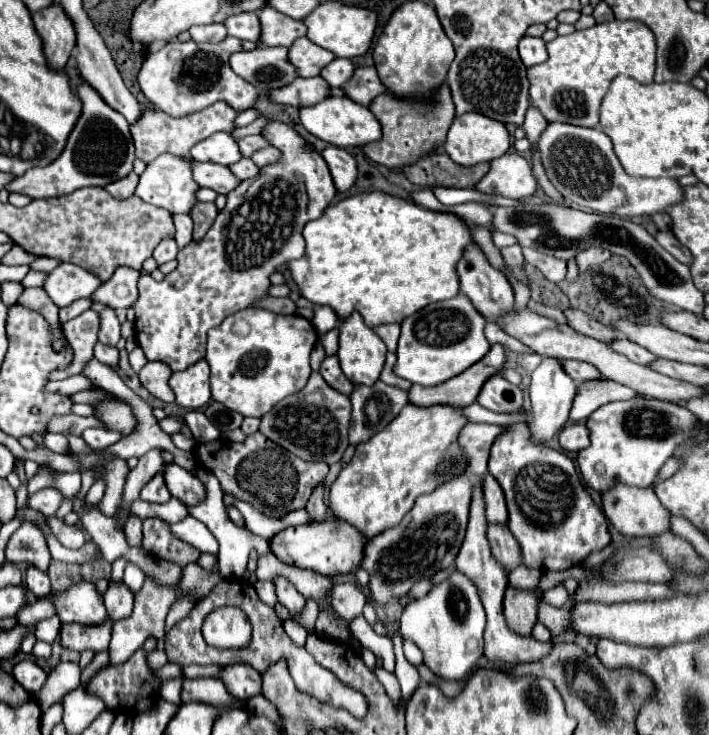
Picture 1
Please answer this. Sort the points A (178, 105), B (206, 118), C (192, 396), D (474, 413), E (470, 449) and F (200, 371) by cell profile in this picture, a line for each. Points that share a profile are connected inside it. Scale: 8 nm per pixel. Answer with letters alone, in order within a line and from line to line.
A
B
C F
D
E

